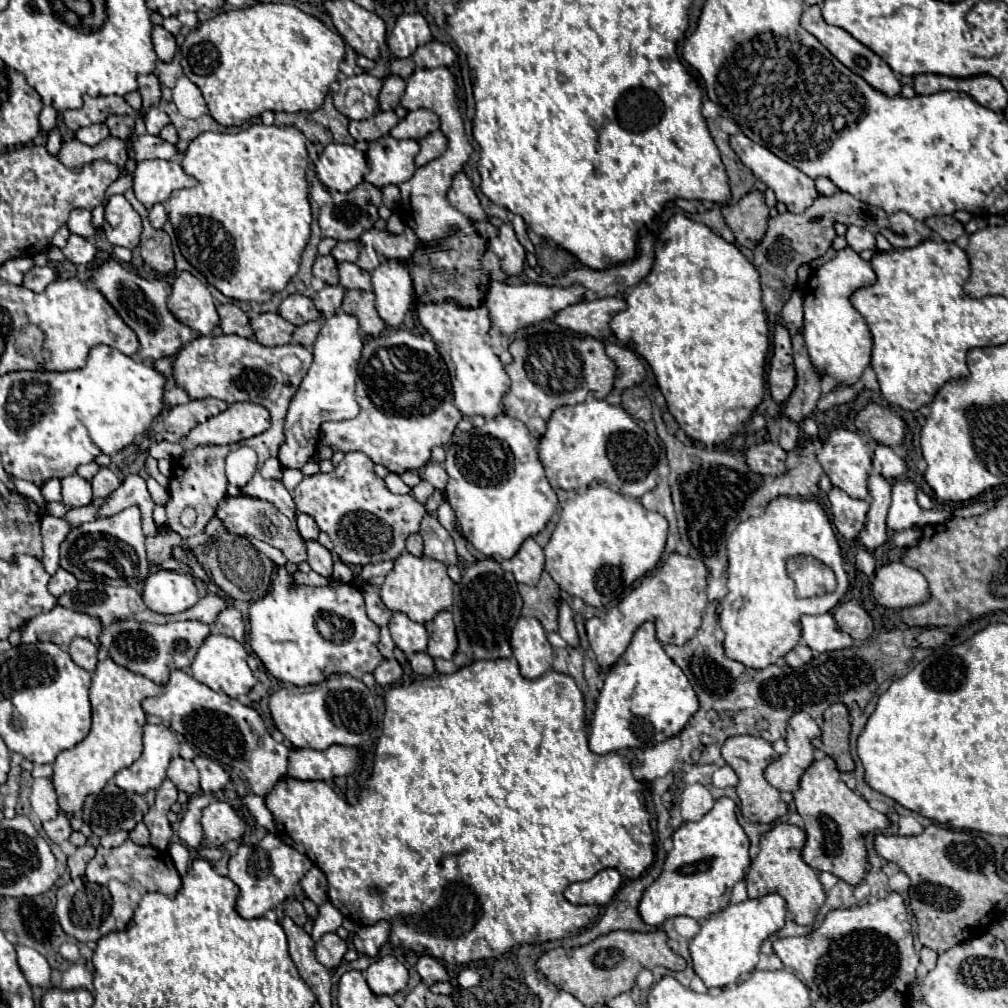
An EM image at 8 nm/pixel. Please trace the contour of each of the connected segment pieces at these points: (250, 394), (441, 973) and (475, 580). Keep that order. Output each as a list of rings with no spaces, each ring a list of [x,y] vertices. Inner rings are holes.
[[[222,334],[222,336],[198,336],[190,344],[182,346],[182,350],[174,356],[174,366],[172,374],[176,380],[176,386],[186,390],[192,400],[196,398],[220,398],[228,404],[232,402],[252,402],[268,408],[272,416],[272,426],[268,432],[252,436],[248,440],[242,440],[240,446],[250,446],[258,454],[258,468],[264,464],[266,458],[276,456],[278,448],[284,444],[284,418],[288,404],[292,396],[296,394],[302,378],[306,376],[308,368],[312,364],[312,352],[306,350],[300,344],[286,344],[286,346],[276,346],[268,348],[258,344],[256,340],[248,340],[236,334]],[[284,356],[298,356],[302,360],[302,368],[294,374],[288,376],[280,370],[278,362]]]
[[[420,956],[414,968],[420,974],[422,982],[426,982],[428,986],[434,984],[434,982],[440,982],[440,980],[448,980],[448,974],[446,974],[444,966],[432,956]]]
[[[486,558],[470,564],[462,580],[454,584],[454,604],[450,608],[454,614],[456,634],[458,634],[458,650],[452,660],[436,658],[436,670],[442,674],[452,674],[462,666],[468,666],[476,660],[494,660],[494,658],[510,658],[510,632],[520,618],[522,612],[522,598],[520,592],[510,584],[504,576],[504,570],[498,560]]]

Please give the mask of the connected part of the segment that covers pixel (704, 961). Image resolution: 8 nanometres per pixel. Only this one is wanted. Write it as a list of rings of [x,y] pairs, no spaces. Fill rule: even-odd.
[[[766,894],[756,900],[744,900],[740,904],[726,906],[720,914],[706,918],[700,932],[690,940],[690,956],[694,972],[708,988],[728,986],[742,974],[752,972],[758,964],[758,952],[762,942],[778,932],[786,920],[786,902],[778,894]]]

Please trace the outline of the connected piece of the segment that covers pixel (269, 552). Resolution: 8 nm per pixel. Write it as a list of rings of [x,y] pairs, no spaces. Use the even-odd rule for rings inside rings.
[[[246,536],[246,538],[252,542],[258,551],[268,556],[277,566],[283,566],[286,564],[287,559],[280,550],[266,544],[265,542],[259,541],[256,538],[252,538],[251,536]]]

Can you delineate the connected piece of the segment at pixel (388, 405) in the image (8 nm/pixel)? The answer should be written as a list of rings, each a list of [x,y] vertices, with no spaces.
[[[410,330],[370,338],[358,362],[356,402],[360,404],[360,414],[352,420],[324,422],[320,428],[322,442],[342,452],[364,452],[396,474],[422,468],[428,464],[432,448],[444,446],[452,438],[462,418],[454,406],[450,374],[444,364],[434,342]]]

